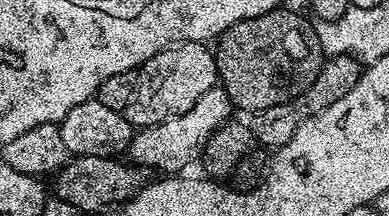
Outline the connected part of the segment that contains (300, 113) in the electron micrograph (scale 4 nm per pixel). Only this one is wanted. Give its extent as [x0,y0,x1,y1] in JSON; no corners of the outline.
[249,55,361,149]

